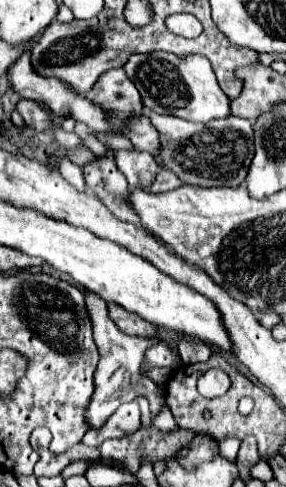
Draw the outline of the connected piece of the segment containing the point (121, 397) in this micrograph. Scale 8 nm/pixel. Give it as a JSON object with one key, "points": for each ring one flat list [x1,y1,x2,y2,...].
{"points":[[85,292,85,298,87,298,87,308,89,308,89,316,91,316,91,322,93,322,93,332,95,332,95,344,99,348,99,354,101,354,101,360,99,360,99,366,97,366,97,372,95,372,95,394,91,398,91,404,85,412,87,416,87,422,91,424,91,428,101,428,107,418,119,408,119,404,123,402,131,402,139,396,145,396,151,404,151,412,157,414,159,410,159,404,161,404,161,398,159,398,159,386,153,384,151,380,147,380,145,376,141,376,139,372,139,366,141,366,141,360,143,360,143,354,147,348,159,344,159,342,165,342,171,350,177,354,179,358,179,352,177,348,177,342,175,340,161,340,161,338,139,338,139,336,129,336,125,332,121,332,115,322,109,318,107,314,107,304,103,300,99,300,93,292]]}

